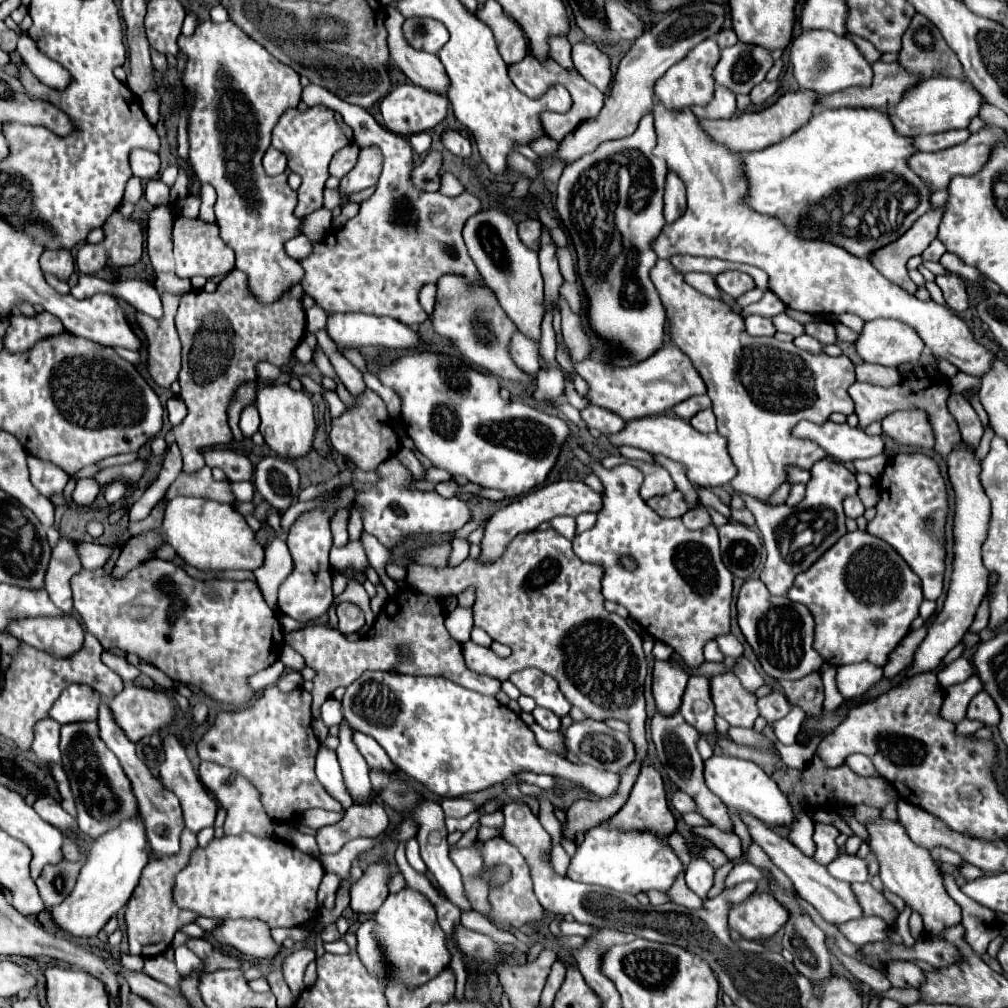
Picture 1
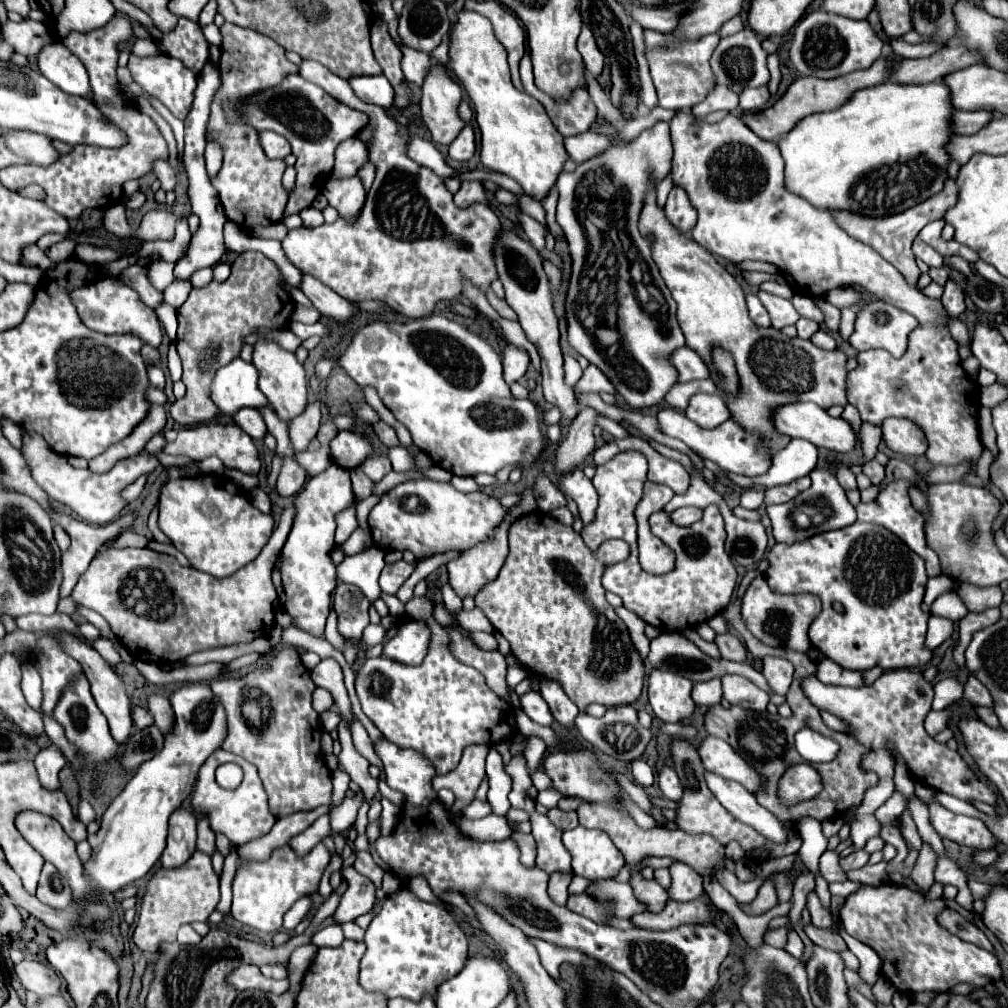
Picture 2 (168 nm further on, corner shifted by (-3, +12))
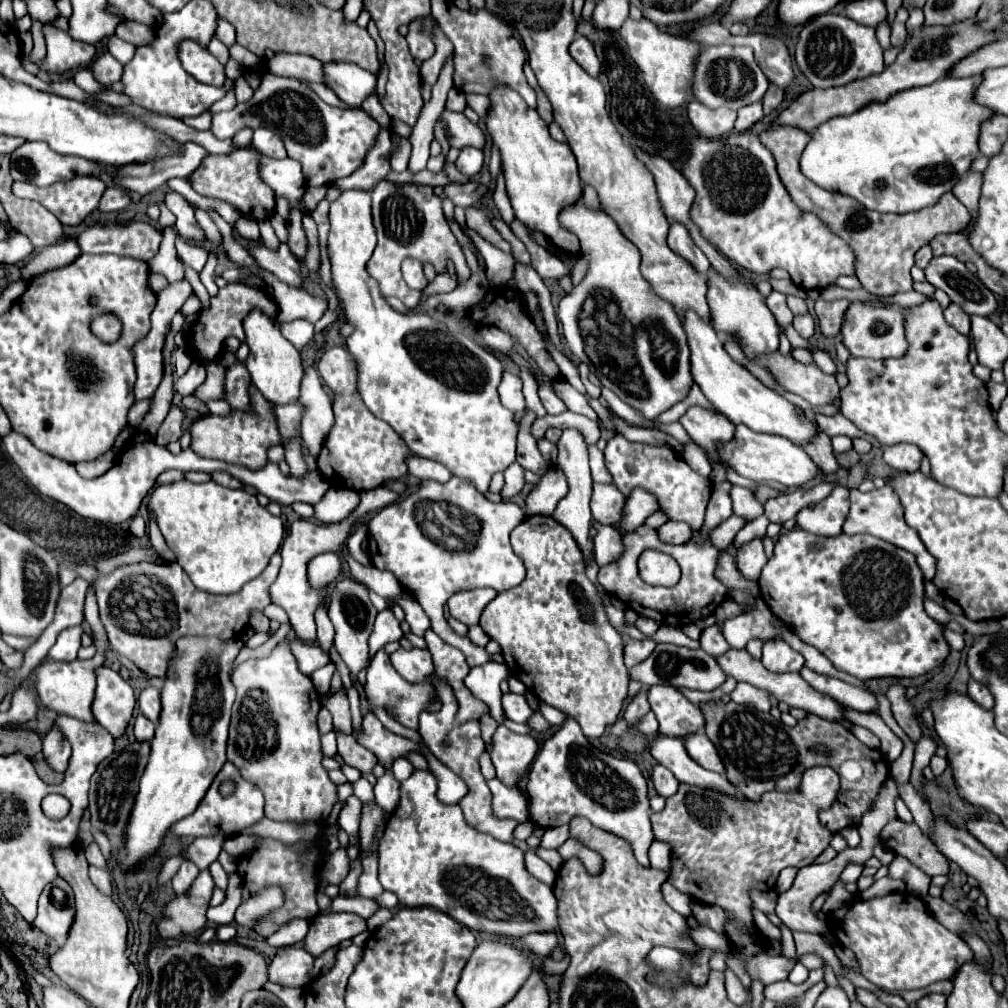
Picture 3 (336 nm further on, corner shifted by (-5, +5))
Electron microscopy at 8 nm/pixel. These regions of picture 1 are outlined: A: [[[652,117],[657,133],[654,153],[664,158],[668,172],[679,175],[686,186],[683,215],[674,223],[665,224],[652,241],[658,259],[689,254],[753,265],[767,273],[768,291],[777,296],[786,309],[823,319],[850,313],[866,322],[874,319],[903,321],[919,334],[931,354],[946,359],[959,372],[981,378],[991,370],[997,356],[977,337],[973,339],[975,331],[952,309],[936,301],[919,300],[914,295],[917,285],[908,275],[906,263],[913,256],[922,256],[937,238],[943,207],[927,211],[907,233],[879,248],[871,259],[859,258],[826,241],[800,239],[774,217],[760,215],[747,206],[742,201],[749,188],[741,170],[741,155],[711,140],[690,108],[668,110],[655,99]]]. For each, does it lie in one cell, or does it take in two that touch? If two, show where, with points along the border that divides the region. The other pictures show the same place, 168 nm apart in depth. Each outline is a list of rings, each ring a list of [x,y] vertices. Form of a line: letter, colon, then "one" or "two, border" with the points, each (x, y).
A: two, border (869, 259), (883, 275), (913, 294)

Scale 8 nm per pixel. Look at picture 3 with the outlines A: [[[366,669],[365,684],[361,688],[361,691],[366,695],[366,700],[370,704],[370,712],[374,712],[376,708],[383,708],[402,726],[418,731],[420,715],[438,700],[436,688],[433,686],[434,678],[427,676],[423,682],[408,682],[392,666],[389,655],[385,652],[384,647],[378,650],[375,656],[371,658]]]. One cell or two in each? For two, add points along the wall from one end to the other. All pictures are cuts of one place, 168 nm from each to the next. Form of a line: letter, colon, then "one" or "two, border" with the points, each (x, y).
A: one

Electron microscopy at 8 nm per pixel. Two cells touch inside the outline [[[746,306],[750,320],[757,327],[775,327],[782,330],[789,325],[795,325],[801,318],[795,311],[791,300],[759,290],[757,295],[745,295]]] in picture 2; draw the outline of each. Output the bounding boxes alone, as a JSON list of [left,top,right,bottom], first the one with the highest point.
[[757,290,801,330],[745,294,771,327]]

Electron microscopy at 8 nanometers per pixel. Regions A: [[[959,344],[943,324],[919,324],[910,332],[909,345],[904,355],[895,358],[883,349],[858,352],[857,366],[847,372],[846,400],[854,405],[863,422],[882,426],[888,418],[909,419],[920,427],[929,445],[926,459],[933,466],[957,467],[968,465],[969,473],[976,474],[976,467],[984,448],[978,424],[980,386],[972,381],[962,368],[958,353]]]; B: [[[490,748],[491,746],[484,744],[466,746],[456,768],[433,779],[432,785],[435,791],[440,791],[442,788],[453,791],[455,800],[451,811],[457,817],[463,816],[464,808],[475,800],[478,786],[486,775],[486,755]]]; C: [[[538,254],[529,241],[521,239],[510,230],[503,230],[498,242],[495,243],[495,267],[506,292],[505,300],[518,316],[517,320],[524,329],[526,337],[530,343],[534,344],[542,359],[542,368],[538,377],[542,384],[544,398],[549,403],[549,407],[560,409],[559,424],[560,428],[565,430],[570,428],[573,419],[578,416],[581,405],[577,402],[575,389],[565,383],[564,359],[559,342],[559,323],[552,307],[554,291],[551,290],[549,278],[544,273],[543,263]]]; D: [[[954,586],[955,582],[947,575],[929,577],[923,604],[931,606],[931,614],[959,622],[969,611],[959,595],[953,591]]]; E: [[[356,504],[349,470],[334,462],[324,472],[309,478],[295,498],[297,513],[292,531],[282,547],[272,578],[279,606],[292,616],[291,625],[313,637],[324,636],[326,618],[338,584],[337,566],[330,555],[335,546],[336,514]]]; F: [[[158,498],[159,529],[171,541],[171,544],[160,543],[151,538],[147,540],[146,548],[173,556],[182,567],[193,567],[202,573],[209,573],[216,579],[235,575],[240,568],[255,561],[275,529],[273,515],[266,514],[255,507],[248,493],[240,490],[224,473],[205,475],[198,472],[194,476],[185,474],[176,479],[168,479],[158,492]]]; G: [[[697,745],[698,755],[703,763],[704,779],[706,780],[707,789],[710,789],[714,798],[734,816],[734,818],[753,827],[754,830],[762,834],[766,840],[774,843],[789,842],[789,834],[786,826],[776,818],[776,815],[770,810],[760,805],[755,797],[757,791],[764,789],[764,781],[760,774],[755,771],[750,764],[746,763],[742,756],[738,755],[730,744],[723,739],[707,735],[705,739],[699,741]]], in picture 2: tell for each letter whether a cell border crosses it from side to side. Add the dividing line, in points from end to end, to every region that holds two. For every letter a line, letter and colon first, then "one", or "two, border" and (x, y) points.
A: one
B: one
C: one
D: two, border (952, 590), (947, 590), (941, 594), (932, 605)
E: one
F: two, border (171, 544), (183, 554), (190, 566)
G: two, border (704, 769), (739, 782), (754, 794)

